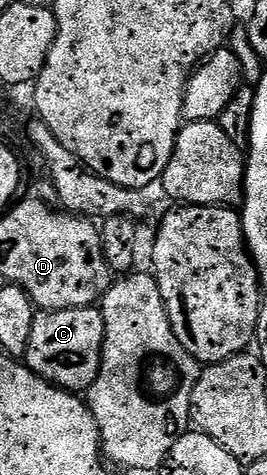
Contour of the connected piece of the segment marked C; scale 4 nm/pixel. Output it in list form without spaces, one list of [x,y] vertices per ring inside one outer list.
[[[87,305],[73,309],[46,309],[37,312],[34,327],[30,327],[30,343],[27,351],[24,352],[23,360],[29,369],[33,369],[38,376],[46,379],[50,384],[67,389],[69,393],[80,395],[91,389],[94,379],[98,379],[98,371],[102,367],[105,335],[106,323],[103,308]]]

